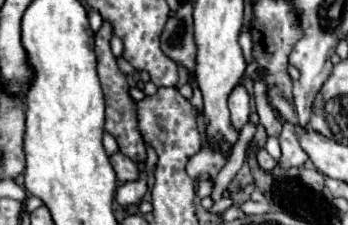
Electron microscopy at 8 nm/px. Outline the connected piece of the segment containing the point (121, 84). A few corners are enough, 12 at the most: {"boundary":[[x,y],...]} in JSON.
{"boundary":[[108,23],[96,33],[106,131],[136,163],[146,161],[128,81],[110,51]]}

